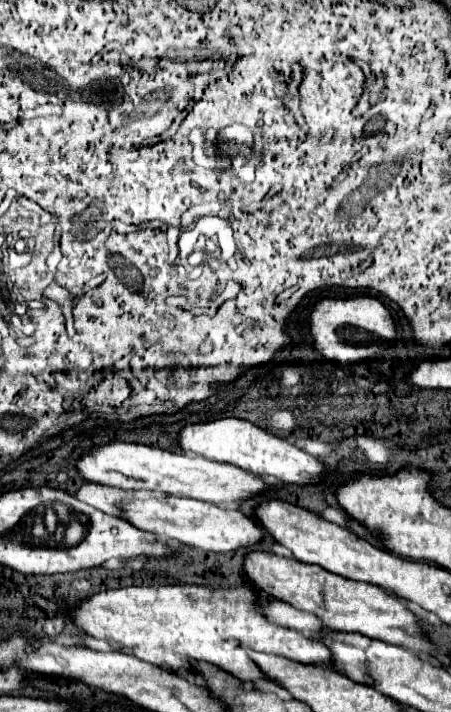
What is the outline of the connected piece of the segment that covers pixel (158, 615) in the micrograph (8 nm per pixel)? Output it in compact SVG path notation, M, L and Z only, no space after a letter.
M161 586L161 588L119 588L119 590L105 590L97 592L93 596L87 596L79 600L77 604L67 608L67 614L71 622L83 630L85 634L93 638L105 640L113 650L125 652L131 656L137 656L139 660L145 660L155 666L169 666L171 670L191 670L189 660L205 660L209 664L215 664L217 668L233 674L235 678L243 682L253 682L257 678L265 678L263 672L257 668L257 664L245 654L245 652L233 652L225 648L227 640L237 640L239 648L251 648L255 652L265 654L279 654L297 662L305 664L327 664L331 666L331 652L317 640L303 636L297 630L283 628L269 624L259 612L255 604L255 592L243 586L237 588L207 588L207 586Z

